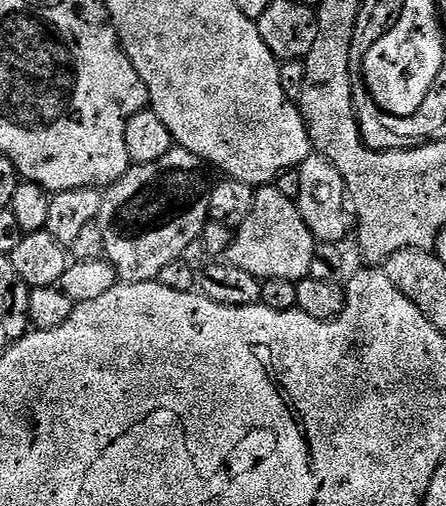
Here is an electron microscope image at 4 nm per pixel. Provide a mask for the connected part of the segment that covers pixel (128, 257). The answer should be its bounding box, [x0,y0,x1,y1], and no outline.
[98,146,210,284]

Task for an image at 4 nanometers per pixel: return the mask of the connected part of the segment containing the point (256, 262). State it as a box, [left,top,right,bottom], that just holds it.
[226,186,318,282]

